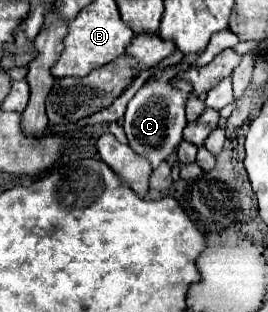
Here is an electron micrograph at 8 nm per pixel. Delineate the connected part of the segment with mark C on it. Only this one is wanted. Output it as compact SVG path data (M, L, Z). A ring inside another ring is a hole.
M181 63L179 67L165 71L157 81L147 83L145 87L141 87L135 93L135 97L127 103L125 123L123 123L127 141L129 141L131 149L137 155L145 157L151 163L153 169L157 169L159 163L163 163L175 151L175 147L183 139L181 137L183 127L187 125L187 119L185 119L185 101L189 97L191 87L185 81L173 81L171 83L171 79L179 73L179 69L187 69L187 63Z

